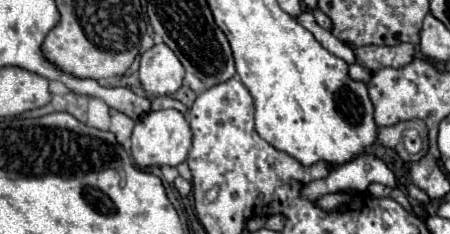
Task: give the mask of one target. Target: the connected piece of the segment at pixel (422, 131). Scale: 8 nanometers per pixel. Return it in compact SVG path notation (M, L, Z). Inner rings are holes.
M408 120L408 122L400 122L400 124L394 124L394 126L384 126L384 128L378 128L378 142L384 144L386 148L394 150L402 160L408 160L408 162L414 162L418 158L422 158L424 150L426 150L426 144L428 144L428 130L426 130L426 124L422 120ZM416 128L418 134L420 134L420 142L422 142L422 150L418 154L410 154L406 148L404 148L404 142L402 142L402 134L404 130L412 130Z

